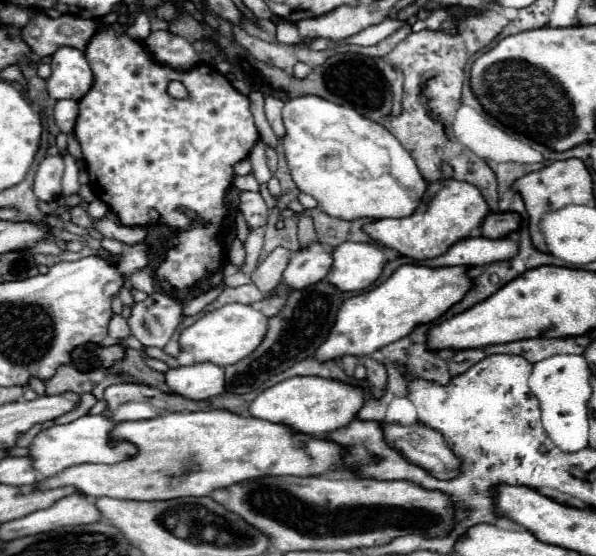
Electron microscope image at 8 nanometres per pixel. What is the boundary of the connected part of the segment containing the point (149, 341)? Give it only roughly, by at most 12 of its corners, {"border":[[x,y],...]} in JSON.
{"border":[[152,293],[128,325],[144,347],[162,349],[184,321],[184,301]]}

